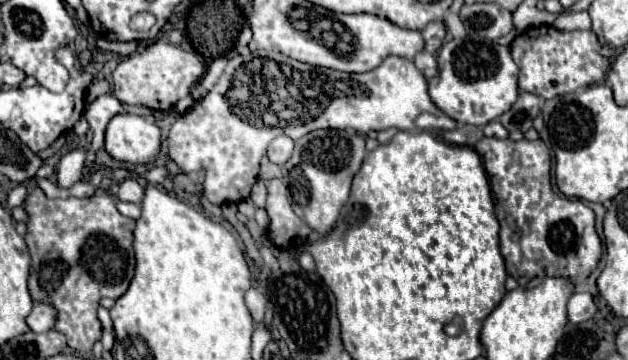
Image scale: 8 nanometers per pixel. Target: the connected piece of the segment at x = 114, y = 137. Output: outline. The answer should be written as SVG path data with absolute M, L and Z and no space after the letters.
M117 115L107 125L105 151L125 163L147 165L157 159L161 149L161 131L155 121L141 115Z

